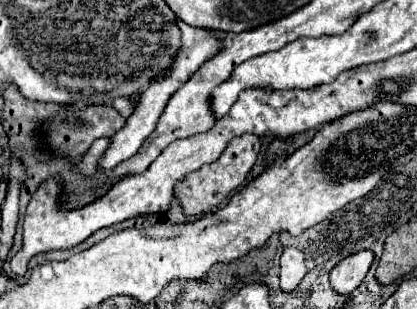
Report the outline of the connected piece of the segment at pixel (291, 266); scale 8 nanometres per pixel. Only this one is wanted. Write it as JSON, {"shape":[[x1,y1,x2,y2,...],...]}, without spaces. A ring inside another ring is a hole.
{"shape":[[287,247,281,255,281,273,279,273,281,289,285,293,291,293,293,289,297,289,305,273,307,273,307,267,303,261,303,253,295,247]]}

